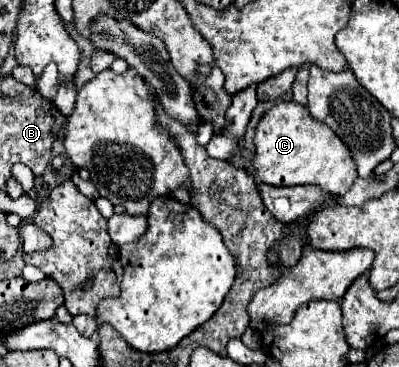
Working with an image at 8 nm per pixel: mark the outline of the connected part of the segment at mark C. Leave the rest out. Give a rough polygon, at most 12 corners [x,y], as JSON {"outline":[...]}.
{"outline":[[297,102],[261,118],[253,170],[271,186],[343,196],[359,176],[343,140]]}

